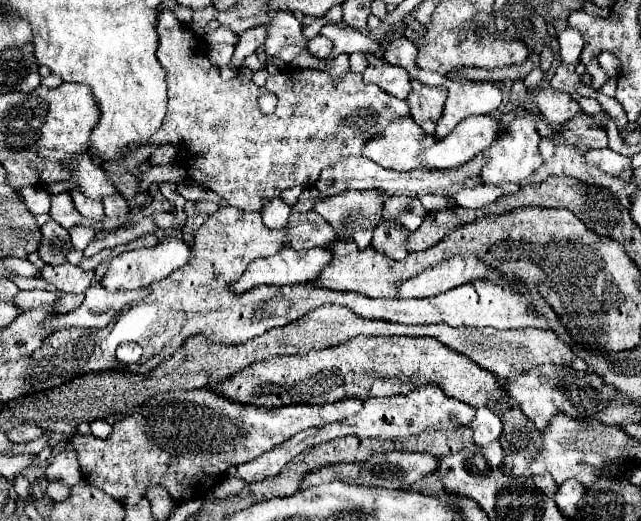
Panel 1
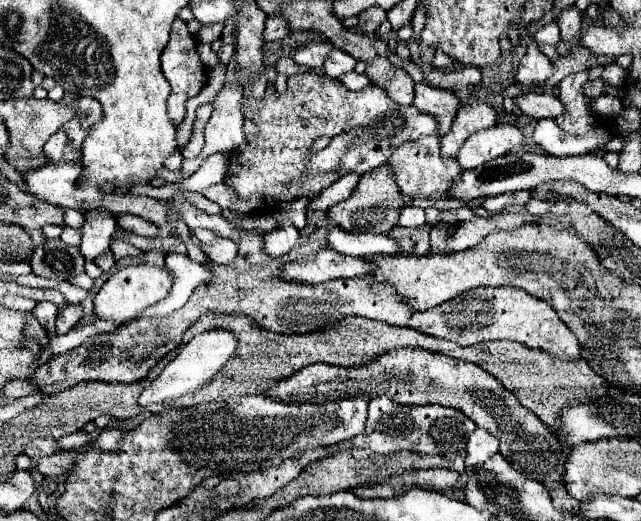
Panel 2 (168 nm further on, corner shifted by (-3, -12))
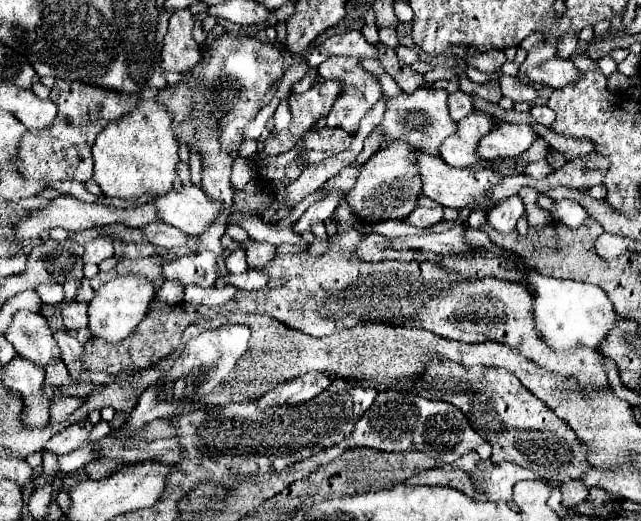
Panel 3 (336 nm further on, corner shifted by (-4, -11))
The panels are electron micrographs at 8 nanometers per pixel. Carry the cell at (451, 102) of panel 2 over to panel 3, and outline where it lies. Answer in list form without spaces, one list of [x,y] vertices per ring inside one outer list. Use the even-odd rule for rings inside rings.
[[[462,91],[448,93],[448,109],[450,109],[450,117],[454,121],[460,121],[462,117],[466,117],[466,115],[470,115],[470,113],[476,111],[472,95],[466,95]]]

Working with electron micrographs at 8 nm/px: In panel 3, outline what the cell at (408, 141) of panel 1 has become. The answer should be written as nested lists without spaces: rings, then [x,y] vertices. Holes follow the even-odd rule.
[[[418,151],[416,161],[418,161],[418,167],[420,167],[420,175],[422,175],[422,193],[426,197],[438,201],[442,207],[488,211],[488,207],[498,203],[490,197],[492,187],[500,183],[498,175],[494,175],[492,169],[456,169],[456,167],[446,165],[440,157],[426,155],[422,151]]]

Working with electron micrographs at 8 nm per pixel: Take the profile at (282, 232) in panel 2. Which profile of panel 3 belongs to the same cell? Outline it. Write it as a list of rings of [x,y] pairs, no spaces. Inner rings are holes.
[[[258,243],[246,249],[246,261],[250,269],[260,269],[266,263],[270,263],[274,257],[276,257],[276,251],[274,251],[274,245],[270,243]]]

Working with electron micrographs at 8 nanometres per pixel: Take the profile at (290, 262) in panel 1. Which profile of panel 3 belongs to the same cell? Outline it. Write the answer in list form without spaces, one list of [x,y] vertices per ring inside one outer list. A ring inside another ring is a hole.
[[[370,233],[362,239],[360,247],[356,249],[356,257],[364,261],[386,261],[386,259],[400,259],[400,261],[412,261],[420,255],[420,251],[408,249],[408,251],[398,251],[390,247],[390,239],[378,233]]]

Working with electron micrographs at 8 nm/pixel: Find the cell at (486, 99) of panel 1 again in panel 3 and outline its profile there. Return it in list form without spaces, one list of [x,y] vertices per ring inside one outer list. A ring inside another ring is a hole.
[[[476,111],[458,121],[458,131],[450,135],[440,149],[440,157],[452,167],[492,167],[490,161],[478,157],[478,143],[492,131],[492,121],[484,113]]]

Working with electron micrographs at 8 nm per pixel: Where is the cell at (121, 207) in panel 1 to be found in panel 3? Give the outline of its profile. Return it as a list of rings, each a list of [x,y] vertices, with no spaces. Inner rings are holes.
[[[150,223],[148,227],[144,227],[144,235],[148,237],[148,241],[152,245],[158,245],[164,249],[182,247],[190,241],[190,235],[186,235],[184,231],[178,231],[178,227],[170,227],[166,223]]]

